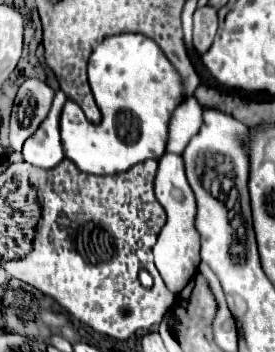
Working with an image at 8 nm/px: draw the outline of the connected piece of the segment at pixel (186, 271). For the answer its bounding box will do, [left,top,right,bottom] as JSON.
[153,154,201,294]

